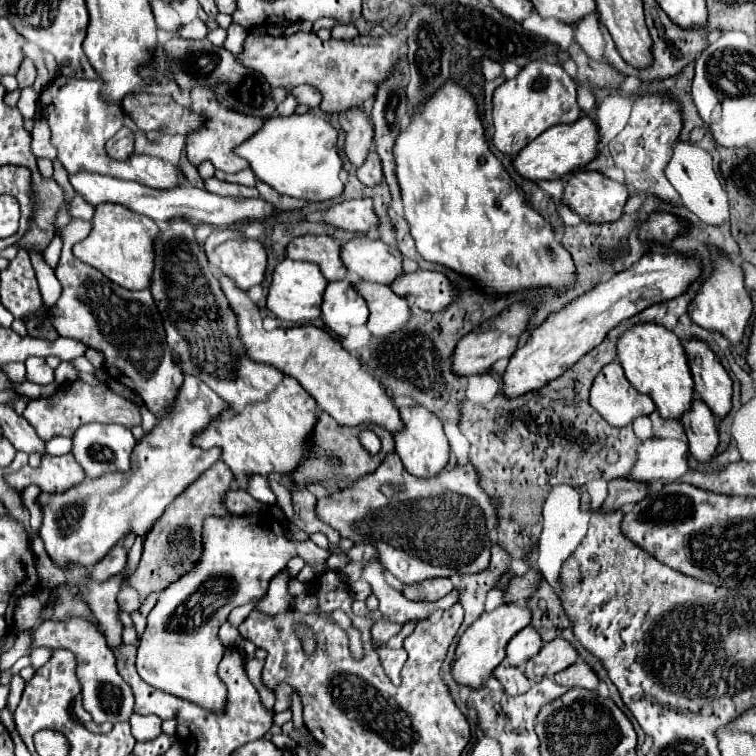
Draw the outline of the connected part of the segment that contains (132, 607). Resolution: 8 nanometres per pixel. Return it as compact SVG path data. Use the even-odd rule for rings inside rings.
M127 580L123 583L123 588L118 594L117 601L120 609L130 615L140 607L139 595L135 590L127 586Z

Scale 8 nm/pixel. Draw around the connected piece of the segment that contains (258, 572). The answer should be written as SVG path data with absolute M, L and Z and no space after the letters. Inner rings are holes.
M269 512L207 518L203 524L203 556L199 564L161 592L155 608L147 616L147 628L137 648L139 676L163 692L189 700L213 714L223 714L227 690L217 674L217 666L225 654L225 646L219 642L217 630L233 608L247 604L251 598L265 596L269 580L293 556L301 556L313 564L315 574L327 570L329 550L315 546L311 540L289 540L279 520Z

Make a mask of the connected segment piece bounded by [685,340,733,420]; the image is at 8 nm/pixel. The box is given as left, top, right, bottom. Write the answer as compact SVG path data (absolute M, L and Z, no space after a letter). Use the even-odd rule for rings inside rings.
M689 340L685 350L695 380L695 392L715 412L715 416L723 420L731 412L733 398L733 382L729 374L719 364L707 344L699 340Z

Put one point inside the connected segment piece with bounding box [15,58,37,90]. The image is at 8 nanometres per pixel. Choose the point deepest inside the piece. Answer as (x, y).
(26, 75)

